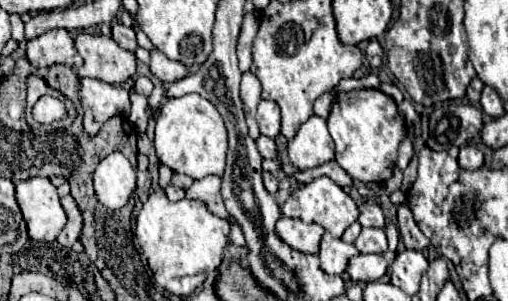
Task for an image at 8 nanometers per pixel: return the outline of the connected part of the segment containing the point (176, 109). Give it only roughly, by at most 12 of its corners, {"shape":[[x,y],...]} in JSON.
{"shape":[[198,93],[168,99],[154,147],[172,171],[224,173],[228,137]]}

